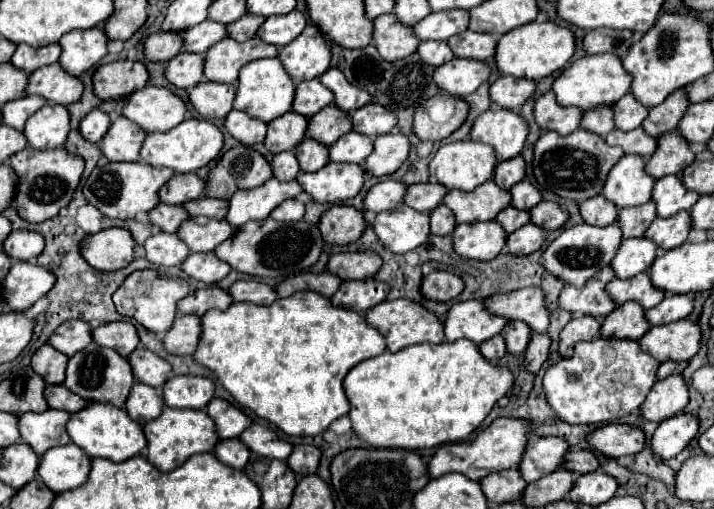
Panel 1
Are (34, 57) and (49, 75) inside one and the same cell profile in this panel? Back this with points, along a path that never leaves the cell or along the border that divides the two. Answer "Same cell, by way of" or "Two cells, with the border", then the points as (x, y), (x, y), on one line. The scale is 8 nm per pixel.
Two cells, with the border (28, 75), (32, 74), (33, 72), (35, 72), (36, 69), (42, 68), (43, 66), (58, 63)

